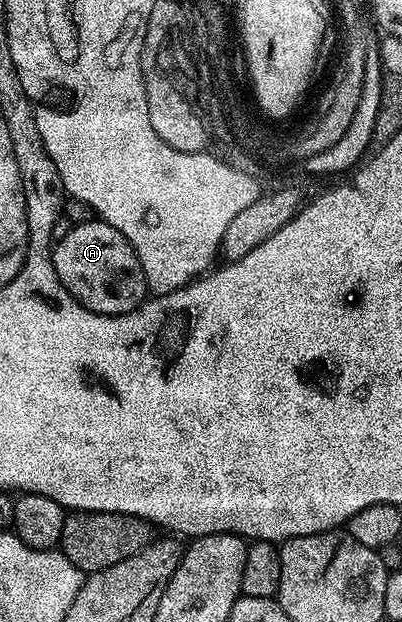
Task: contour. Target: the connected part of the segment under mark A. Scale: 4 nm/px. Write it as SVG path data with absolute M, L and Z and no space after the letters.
M92 220L75 224L51 251L53 268L65 288L87 310L98 314L127 314L148 297L145 272L137 252L108 222Z

